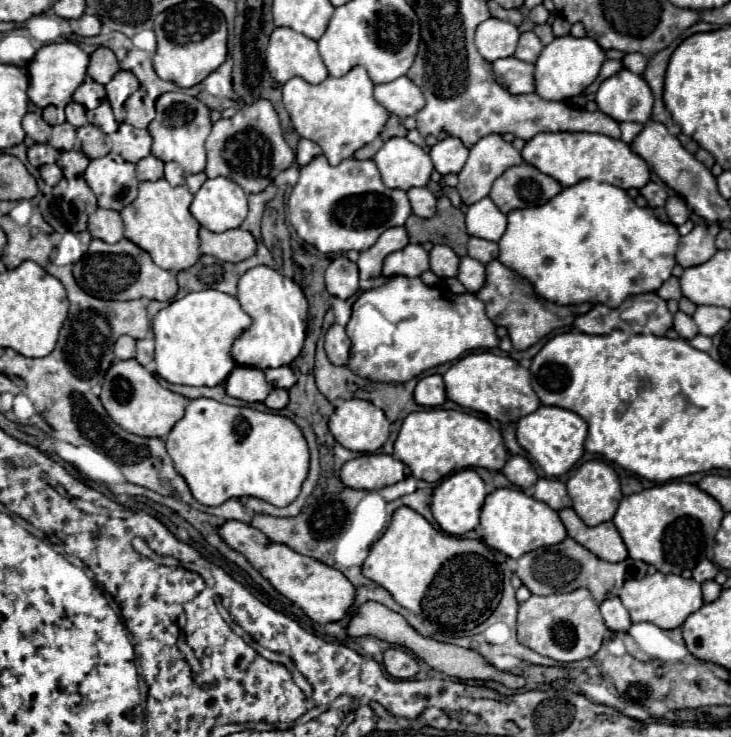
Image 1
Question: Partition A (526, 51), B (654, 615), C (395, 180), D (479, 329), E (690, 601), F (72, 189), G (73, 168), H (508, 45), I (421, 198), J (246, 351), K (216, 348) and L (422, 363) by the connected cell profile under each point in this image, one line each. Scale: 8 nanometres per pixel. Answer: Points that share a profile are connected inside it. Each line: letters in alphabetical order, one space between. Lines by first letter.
A
B E
C
D L
F
G
H
I
J
K

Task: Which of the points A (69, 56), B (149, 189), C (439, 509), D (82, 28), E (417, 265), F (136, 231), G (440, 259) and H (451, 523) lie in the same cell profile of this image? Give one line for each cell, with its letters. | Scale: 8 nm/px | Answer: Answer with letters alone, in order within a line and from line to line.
A
B F
C H
D
E
G

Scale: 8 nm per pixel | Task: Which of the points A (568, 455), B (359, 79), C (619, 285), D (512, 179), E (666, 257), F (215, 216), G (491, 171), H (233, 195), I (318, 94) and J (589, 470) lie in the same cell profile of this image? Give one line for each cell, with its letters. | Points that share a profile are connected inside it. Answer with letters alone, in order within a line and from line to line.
A
B I
C E
D
F H
G
J

